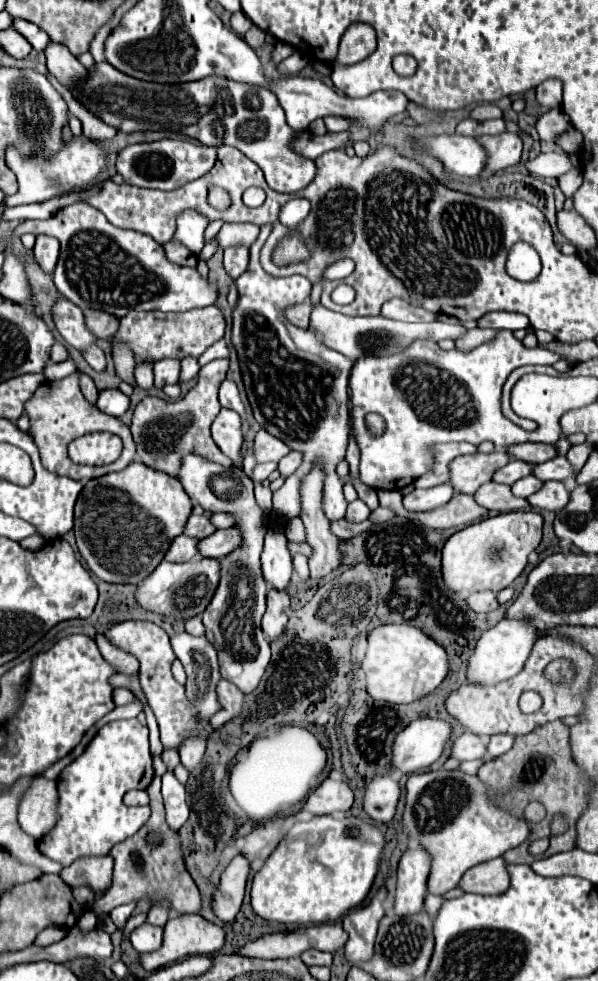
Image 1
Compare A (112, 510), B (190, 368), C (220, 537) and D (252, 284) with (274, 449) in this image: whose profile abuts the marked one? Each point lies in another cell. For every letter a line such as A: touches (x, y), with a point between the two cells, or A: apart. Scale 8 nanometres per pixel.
A: apart
B: apart
C: apart
D: touches (277, 438)

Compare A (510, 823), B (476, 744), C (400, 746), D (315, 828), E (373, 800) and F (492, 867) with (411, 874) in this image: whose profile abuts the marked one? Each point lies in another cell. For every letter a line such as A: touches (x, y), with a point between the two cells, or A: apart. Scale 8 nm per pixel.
A: touches (428, 864)
B: apart
C: apart
D: apart
E: apart
F: apart

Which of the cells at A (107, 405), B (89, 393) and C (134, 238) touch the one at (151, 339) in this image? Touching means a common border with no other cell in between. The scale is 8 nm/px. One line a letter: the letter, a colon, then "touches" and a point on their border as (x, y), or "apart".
A: apart
B: apart
C: touches (173, 312)

